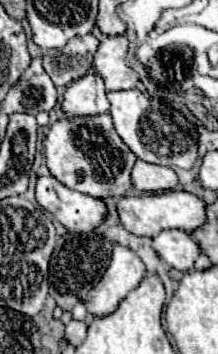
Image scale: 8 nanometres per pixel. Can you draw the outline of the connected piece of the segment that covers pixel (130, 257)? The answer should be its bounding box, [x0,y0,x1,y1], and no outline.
[85,245,145,317]

